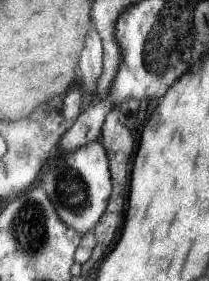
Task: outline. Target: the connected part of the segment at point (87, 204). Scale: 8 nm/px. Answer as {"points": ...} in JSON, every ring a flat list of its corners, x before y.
{"points":[[94,141,66,155,52,155,42,167,37,183,46,192,60,221,82,236,100,219,111,192,111,177,104,148]]}

